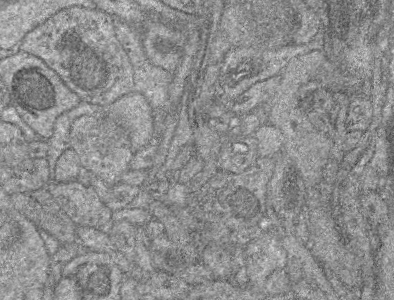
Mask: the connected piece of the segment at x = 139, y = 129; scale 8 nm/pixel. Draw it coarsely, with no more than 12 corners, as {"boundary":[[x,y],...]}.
{"boundary":[[130,92],[104,107],[125,128],[132,149],[153,134],[146,97]]}

